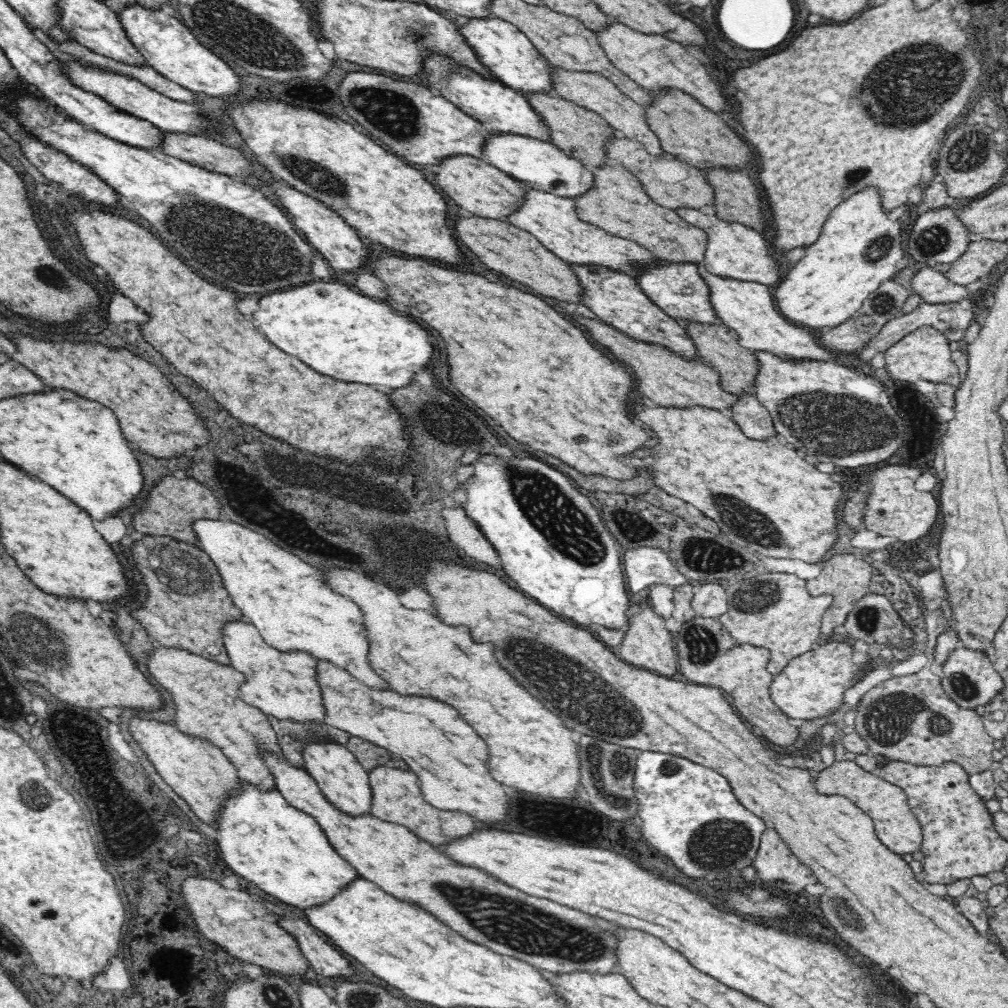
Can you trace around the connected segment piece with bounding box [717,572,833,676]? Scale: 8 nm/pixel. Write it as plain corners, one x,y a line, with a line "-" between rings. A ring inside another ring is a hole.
784,572
764,573
725,584
725,591
729,607
717,619
741,643
770,650
772,658
767,669
773,676
778,675
788,660
812,650
812,646
818,644
823,614
833,601
832,595
812,596
806,580

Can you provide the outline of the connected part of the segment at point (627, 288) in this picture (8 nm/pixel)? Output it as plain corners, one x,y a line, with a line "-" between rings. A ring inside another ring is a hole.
569,263
569,266
579,278
580,286
583,288
580,303
592,310
606,325
611,325
636,340
658,343
686,359
701,361
701,358
697,358
693,340
690,340
681,322
668,316
659,306
656,306
642,292
633,276
594,264

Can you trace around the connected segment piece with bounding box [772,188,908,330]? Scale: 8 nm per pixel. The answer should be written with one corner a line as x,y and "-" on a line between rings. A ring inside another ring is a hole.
870,190
870,192
864,192
864,194
856,194
856,196
850,196
850,200
838,204
838,208
834,208
834,212
830,212
824,228
820,232
818,240
814,241
814,244
810,245
810,248
805,250
806,256
798,262
798,266
794,266
788,274
784,277
778,284
778,286
772,288
773,298
775,299
775,304
777,309
783,314
783,316
790,322
794,323
802,328
807,328
808,330
828,328
840,326
843,322
846,322
850,317
854,317
857,314
857,310
862,306
864,299
871,293
877,290
880,283
884,283
887,280
892,279
900,269
904,269
904,264
908,259
904,249
904,244
907,242
907,238
904,241
902,238
902,220
892,220
888,219
890,212
886,213
884,207
882,207
882,197
878,190

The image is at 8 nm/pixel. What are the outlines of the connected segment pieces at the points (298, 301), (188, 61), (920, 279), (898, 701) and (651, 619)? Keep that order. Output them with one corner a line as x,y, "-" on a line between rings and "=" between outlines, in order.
314,282
304,284
302,288
288,288
286,292
278,291
258,300
260,310
256,312
256,322
262,324
258,330
274,342
280,350
300,358
310,368
320,374
360,384
378,384
388,388
402,388
412,382
412,376
418,368
426,368
434,356
434,348
428,342
428,332
408,318
400,318
390,312
386,304
376,302
376,298
360,296
342,284
=
138,2
125,6
117,15
132,44
147,64
162,76
192,92
203,92
207,96
229,96
240,90
240,78
232,72
232,68
198,42
194,33
178,18
165,14
162,9
146,8
=
924,267
910,280
913,294
922,298
924,303
942,304
973,299
974,293
961,284
954,284
942,272
=
930,670
921,671
890,678
860,700
852,722
871,754
931,767
955,762
969,775
990,770
994,764
992,752
1004,749
1003,740
994,740
986,733
982,717
975,710
958,707
943,690
941,678
=
641,604
640,612
636,612
628,618
627,629
624,633
624,638
619,642
619,646
615,650
618,658
628,664
670,678
679,671
679,656
670,643
665,620
662,615
654,612
650,604

